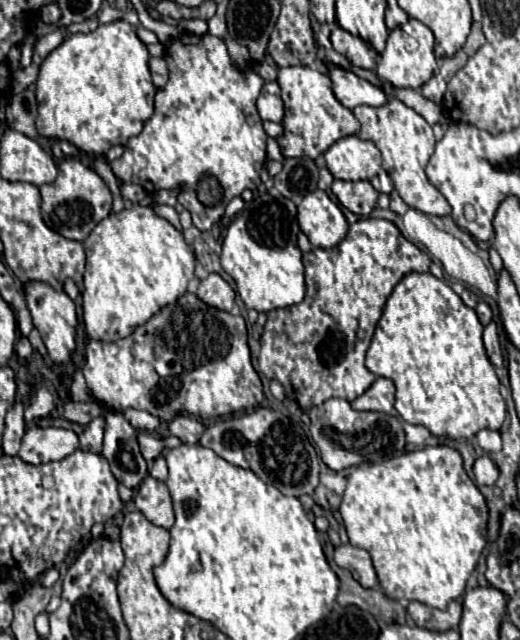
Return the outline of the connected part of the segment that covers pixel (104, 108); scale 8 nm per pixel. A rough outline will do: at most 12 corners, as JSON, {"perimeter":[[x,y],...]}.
{"perimeter":[[124,20],[40,66],[40,136],[90,156],[154,112],[150,54]]}

